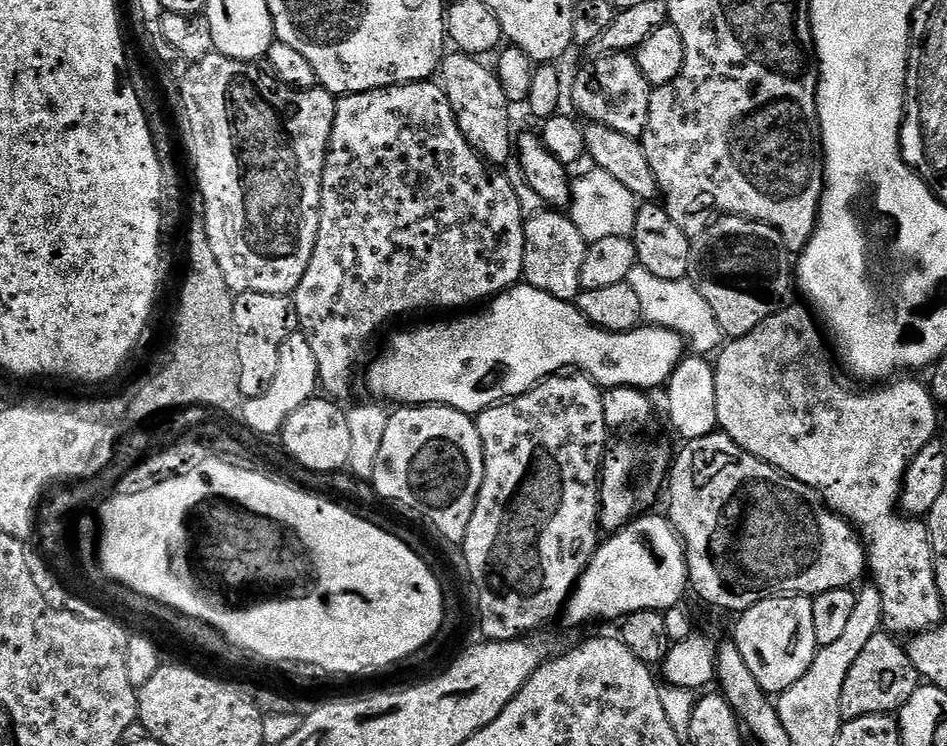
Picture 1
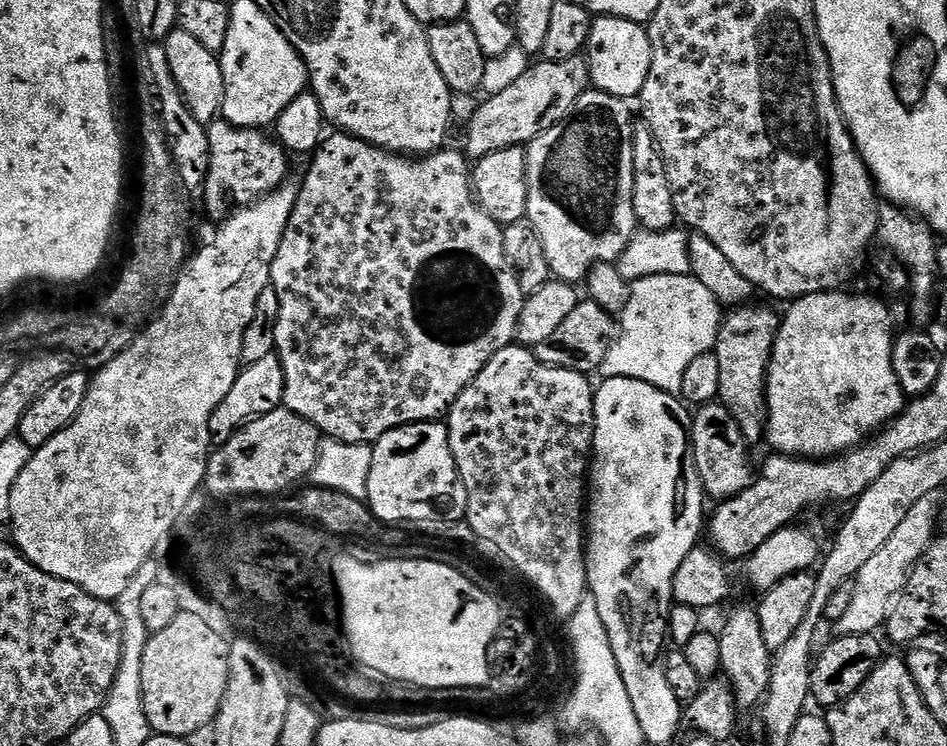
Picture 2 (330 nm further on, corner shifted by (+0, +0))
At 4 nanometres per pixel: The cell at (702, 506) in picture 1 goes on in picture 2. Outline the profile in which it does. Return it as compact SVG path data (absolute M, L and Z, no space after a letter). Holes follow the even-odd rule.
M713 402L703 405L692 418L692 449L696 459L696 469L700 483L709 497L727 498L746 490L754 479L754 468L748 461L750 445L745 440L738 422L725 409L723 404Z

